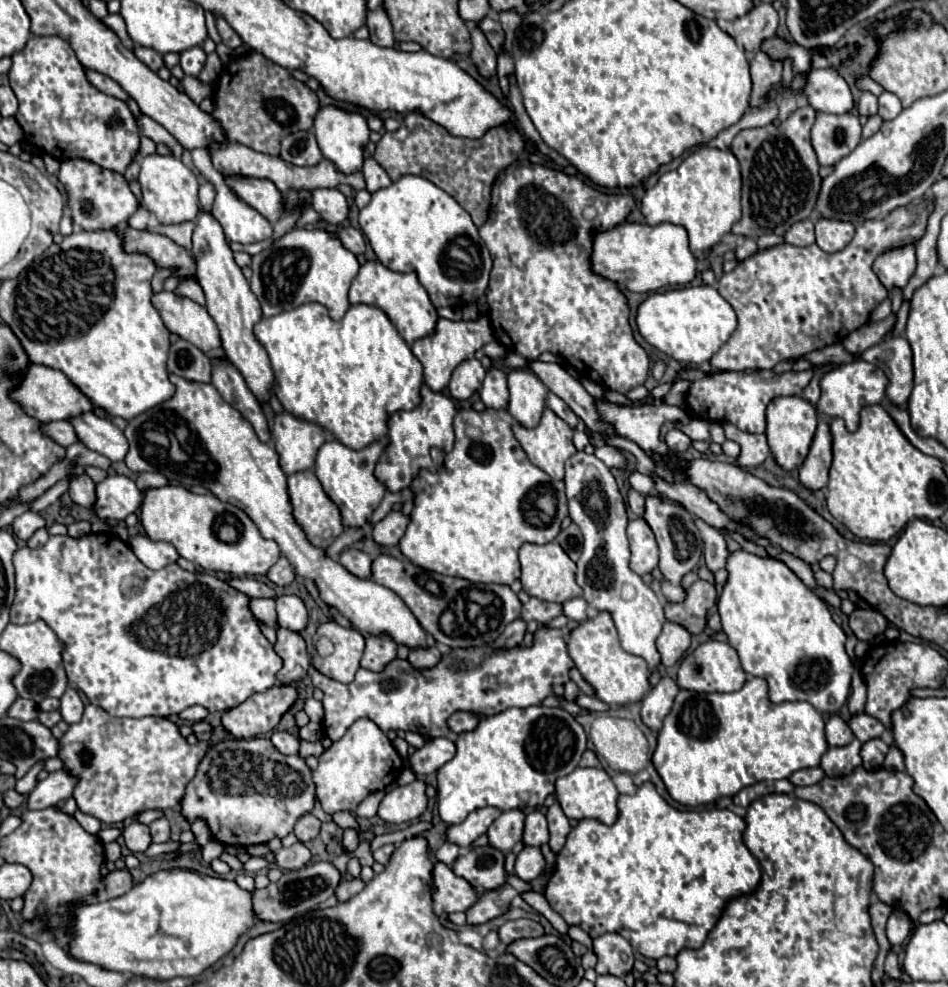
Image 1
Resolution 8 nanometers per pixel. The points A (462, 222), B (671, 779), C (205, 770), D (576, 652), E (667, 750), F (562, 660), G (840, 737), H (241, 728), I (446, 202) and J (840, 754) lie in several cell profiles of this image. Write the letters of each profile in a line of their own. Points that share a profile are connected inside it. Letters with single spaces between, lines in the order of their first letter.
A I
B E
C
D
F
G
H
J

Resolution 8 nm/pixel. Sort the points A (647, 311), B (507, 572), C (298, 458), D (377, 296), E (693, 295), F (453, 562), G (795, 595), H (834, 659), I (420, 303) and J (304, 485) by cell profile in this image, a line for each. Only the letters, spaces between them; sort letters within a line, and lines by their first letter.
A E
B F
C
D I
G H
J

